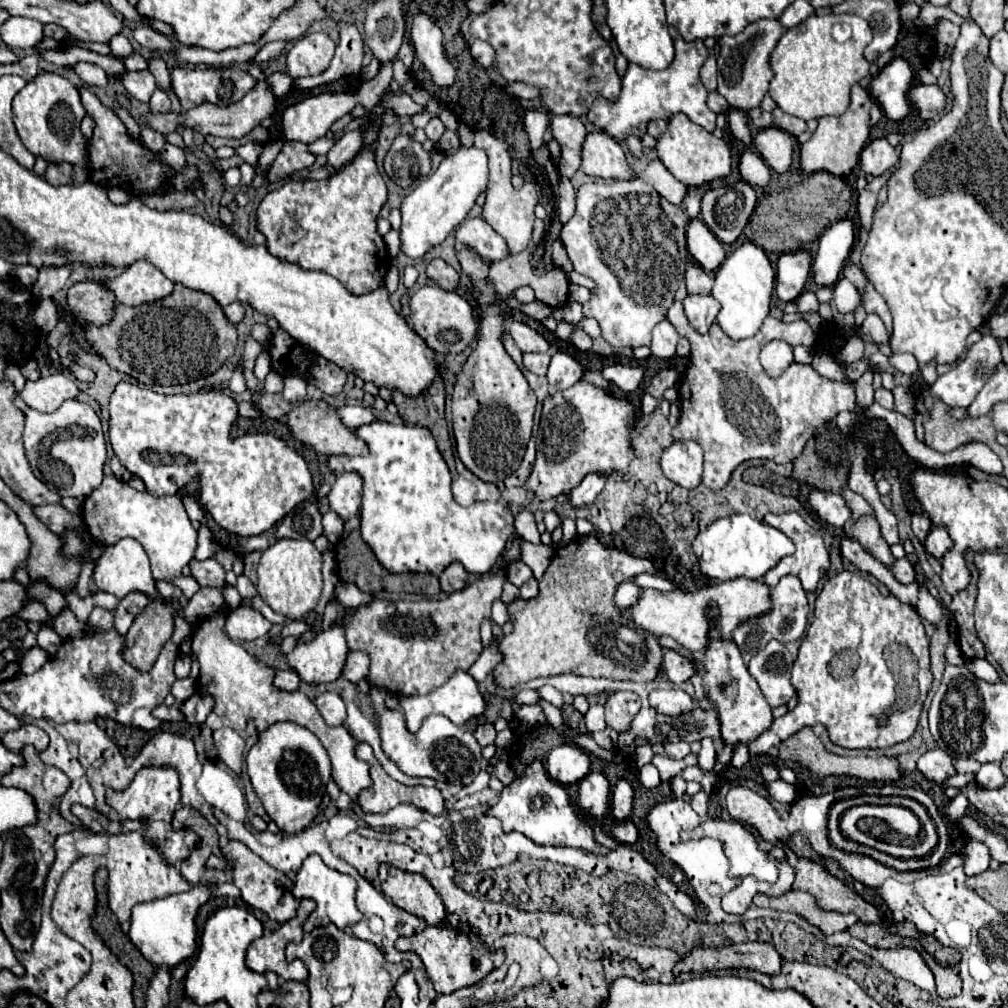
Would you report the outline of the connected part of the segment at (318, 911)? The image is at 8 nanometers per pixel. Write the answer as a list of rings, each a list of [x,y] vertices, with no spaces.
[[[319,854],[307,856],[305,862],[303,862],[303,866],[301,866],[301,870],[297,872],[295,886],[291,890],[297,900],[311,898],[311,900],[317,902],[317,908],[309,914],[309,918],[305,922],[305,932],[311,932],[315,926],[325,926],[329,922],[333,922],[337,928],[347,928],[347,926],[357,924],[363,918],[363,914],[355,906],[355,890],[357,890],[355,878],[351,878],[349,874],[341,874],[341,872],[325,866],[325,862],[321,860]]]

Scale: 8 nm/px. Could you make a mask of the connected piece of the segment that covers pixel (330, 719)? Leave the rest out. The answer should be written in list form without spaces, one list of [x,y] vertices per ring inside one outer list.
[[[323,692],[323,694],[319,694],[315,698],[315,706],[319,708],[319,714],[323,716],[325,724],[329,724],[329,726],[339,726],[347,718],[345,704],[343,704],[341,696],[335,694],[335,692]]]

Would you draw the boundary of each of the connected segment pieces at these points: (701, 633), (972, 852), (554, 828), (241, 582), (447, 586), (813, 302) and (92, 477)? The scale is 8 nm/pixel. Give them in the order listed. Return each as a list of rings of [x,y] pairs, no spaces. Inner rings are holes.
[[[735,578],[721,582],[717,586],[701,588],[699,592],[659,592],[659,590],[641,590],[641,600],[625,612],[637,626],[655,634],[655,636],[671,636],[689,652],[703,652],[709,644],[709,632],[719,628],[723,640],[731,638],[733,630],[737,630],[747,620],[765,616],[771,610],[771,588],[765,582]],[[717,608],[717,614],[711,616],[711,610]]]
[[[969,840],[965,846],[965,874],[967,876],[977,876],[989,868],[989,848],[977,840]]]
[[[533,760],[525,772],[515,778],[509,786],[503,788],[499,794],[499,802],[487,810],[489,816],[495,816],[501,820],[505,832],[521,832],[529,836],[535,844],[545,844],[545,846],[573,846],[573,848],[587,848],[597,854],[607,854],[609,850],[595,842],[593,838],[593,828],[587,822],[587,816],[575,806],[573,798],[569,796],[567,788],[559,782],[555,782],[541,760]],[[543,796],[541,806],[535,804],[535,798]]]
[[[239,576],[239,580],[237,580],[237,588],[239,588],[241,598],[245,598],[245,600],[257,596],[257,588],[253,586],[253,582],[251,582],[247,576]]]
[[[451,564],[445,568],[445,572],[439,576],[439,582],[441,582],[441,590],[445,594],[453,594],[457,590],[463,590],[465,588],[465,580],[467,580],[467,572],[465,568],[461,568],[461,564]]]
[[[803,292],[803,294],[795,300],[795,306],[797,306],[797,312],[799,312],[799,314],[807,314],[807,312],[817,312],[819,302],[817,302],[817,298],[815,298],[813,292]]]
[[[15,396],[15,406],[25,412],[23,442],[33,474],[55,492],[65,492],[65,496],[73,496],[83,502],[95,488],[101,486],[103,464],[107,458],[101,420],[95,410],[79,400],[65,400],[55,412],[41,414],[21,402],[19,396]]]

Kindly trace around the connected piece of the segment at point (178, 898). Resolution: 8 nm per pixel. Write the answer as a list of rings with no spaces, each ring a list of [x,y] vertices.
[[[199,884],[199,886],[193,886],[193,890],[187,890],[181,894],[169,894],[165,898],[157,898],[151,902],[141,902],[133,908],[129,938],[149,962],[153,962],[155,966],[165,964],[173,968],[195,954],[195,948],[197,948],[195,916],[197,916],[197,910],[207,900],[213,898],[211,886],[213,884]]]

